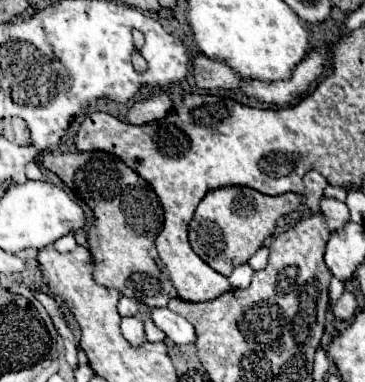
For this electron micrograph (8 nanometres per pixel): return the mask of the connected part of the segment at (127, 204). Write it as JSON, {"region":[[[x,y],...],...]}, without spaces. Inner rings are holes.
{"region":[[[46,152],[42,164],[54,172],[80,200],[94,212],[94,226],[88,230],[88,250],[92,254],[92,276],[96,284],[114,288],[128,298],[136,298],[150,308],[166,306],[172,296],[178,296],[172,282],[160,282],[160,270],[150,256],[156,240],[156,204],[158,216],[164,216],[162,206],[146,180],[130,170],[120,158],[106,152]],[[134,272],[152,278],[130,278]]]}

